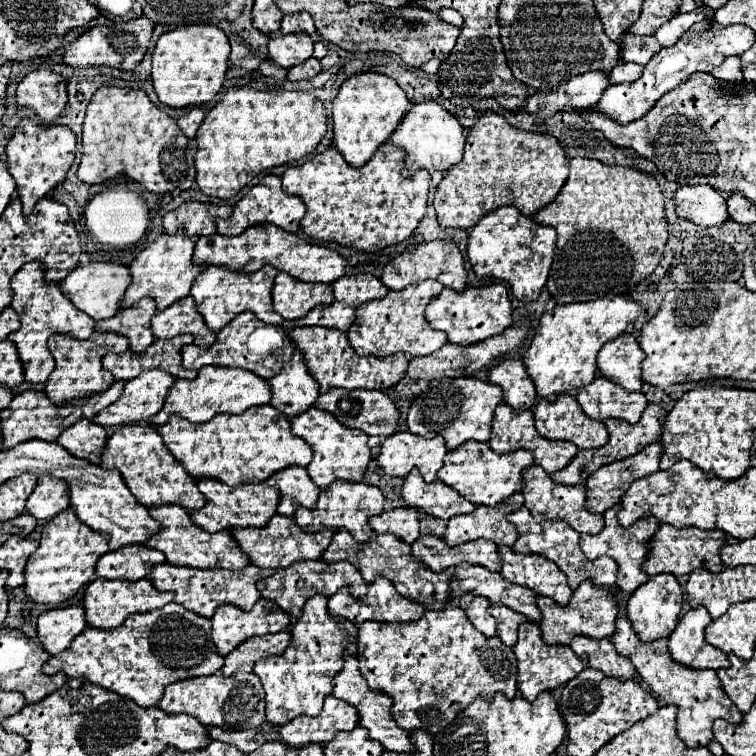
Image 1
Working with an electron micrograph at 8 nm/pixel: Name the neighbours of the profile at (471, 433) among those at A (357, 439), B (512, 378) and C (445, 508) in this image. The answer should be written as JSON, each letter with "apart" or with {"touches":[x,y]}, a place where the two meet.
{"A":"apart","B":{"touches":[500,387]},"C":"apart"}

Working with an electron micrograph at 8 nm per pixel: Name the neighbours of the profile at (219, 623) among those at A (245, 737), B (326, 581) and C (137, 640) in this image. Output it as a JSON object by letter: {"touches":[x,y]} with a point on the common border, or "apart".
{"A":"apart","B":{"touches":[278,607]},"C":{"touches":[213,641]}}

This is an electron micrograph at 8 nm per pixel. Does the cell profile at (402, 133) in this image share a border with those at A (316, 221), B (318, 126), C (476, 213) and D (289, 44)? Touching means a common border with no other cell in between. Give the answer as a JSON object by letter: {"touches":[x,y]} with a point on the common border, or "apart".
{"A":{"touches":[404,161]},"B":"apart","C":{"touches":[462,157]},"D":"apart"}

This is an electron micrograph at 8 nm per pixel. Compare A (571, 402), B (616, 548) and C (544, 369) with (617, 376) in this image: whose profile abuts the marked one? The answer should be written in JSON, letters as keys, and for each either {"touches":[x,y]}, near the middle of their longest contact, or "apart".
{"A":"apart","B":"apart","C":{"touches":[603,345]}}

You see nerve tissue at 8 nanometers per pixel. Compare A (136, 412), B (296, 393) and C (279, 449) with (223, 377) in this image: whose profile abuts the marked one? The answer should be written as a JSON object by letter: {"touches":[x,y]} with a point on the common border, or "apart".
{"A":{"touches":[164,401]},"B":{"touches":[270,391]},"C":{"touches":[213,417]}}

